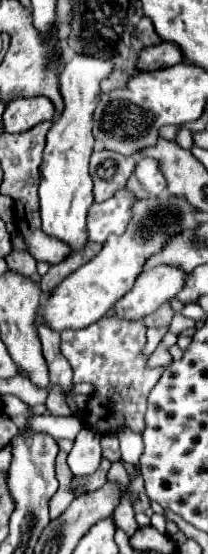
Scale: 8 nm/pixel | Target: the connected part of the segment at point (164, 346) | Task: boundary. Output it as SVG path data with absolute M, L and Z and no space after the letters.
M167 332L165 338L159 342L157 350L149 356L149 362L151 366L169 366L171 364L171 354L169 354L169 348L177 342L177 336L173 332Z

